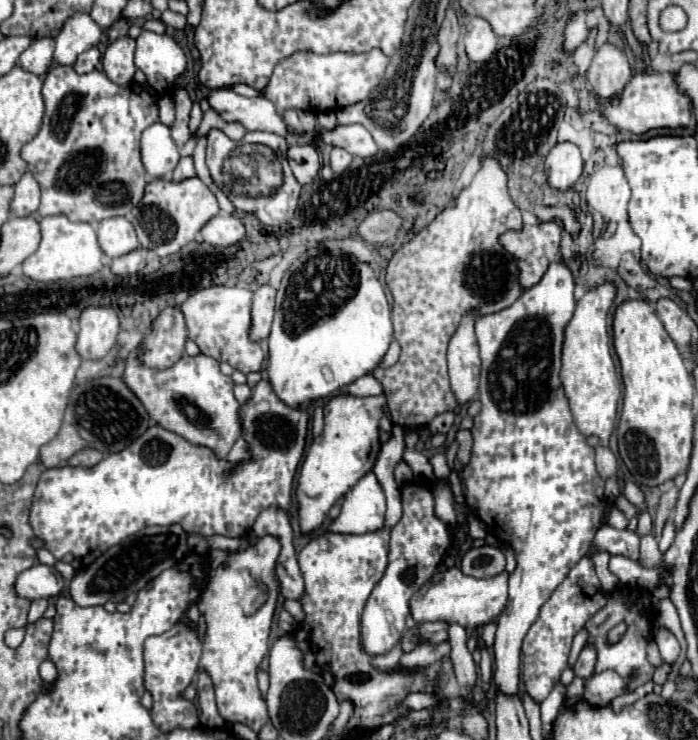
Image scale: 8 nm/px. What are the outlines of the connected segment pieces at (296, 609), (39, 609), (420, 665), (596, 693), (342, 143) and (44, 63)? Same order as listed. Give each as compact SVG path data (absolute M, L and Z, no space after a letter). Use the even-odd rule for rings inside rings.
M286 599L284 609L286 609L298 623L302 623L305 618L305 613L299 601Z
M42 598L42 600L32 600L30 614L28 614L28 622L30 622L30 624L34 624L36 620L40 620L46 608L48 608L48 600L44 600L44 598Z
M448 642L442 644L422 644L418 648L414 648L410 654L404 654L398 662L398 666L406 666L406 670L426 670L436 666L444 656L448 656L450 646Z
M600 672L586 680L584 700L592 706L606 706L612 698L626 692L626 680L620 678L616 672Z
M350 124L350 126L336 126L336 130L320 132L320 138L326 144L332 146L340 146L344 150L348 150L352 156L358 158L372 158L374 154L378 154L378 146L372 138L372 134L362 126L362 124Z
M34 38L28 50L22 52L18 66L32 74L46 74L52 68L52 52L54 52L54 38Z

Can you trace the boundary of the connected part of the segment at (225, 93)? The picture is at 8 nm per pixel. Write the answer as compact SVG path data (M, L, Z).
M230 88L212 90L206 96L210 108L214 108L222 120L226 122L240 122L246 130L264 130L280 134L292 140L292 134L286 130L282 116L276 112L274 104L262 96L246 98L234 94Z

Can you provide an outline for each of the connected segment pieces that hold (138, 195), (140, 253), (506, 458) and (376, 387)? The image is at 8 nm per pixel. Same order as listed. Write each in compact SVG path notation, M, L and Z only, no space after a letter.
M54 66L46 78L44 78L44 88L42 88L42 94L44 94L44 104L46 104L46 112L44 112L44 122L42 122L42 128L40 132L22 148L22 158L28 162L28 170L34 174L34 178L38 180L40 188L42 188L42 202L40 202L40 208L38 208L38 214L40 216L54 216L54 214L66 214L70 220L74 222L100 222L100 220L106 220L106 218L112 218L112 216L126 216L130 214L130 210L134 210L138 206L138 202L142 200L142 194L144 194L144 186L148 184L148 176L146 176L146 170L142 166L142 160L140 160L140 136L142 132L158 122L158 104L154 98L150 98L146 102L146 90L140 90L136 92L134 90L134 84L128 84L128 86L118 86L114 82L110 82L110 78L102 72L102 70L92 70L90 74L76 74L70 66Z
M134 250L126 256L120 256L116 260L112 260L112 272L116 276L130 276L130 274L136 274L140 268L142 268L142 262L144 262L144 256L146 256L146 250Z
M554 262L548 272L542 276L542 280L532 286L530 290L526 290L510 308L482 316L476 322L476 338L478 338L478 346L480 346L480 358L482 358L482 374L480 374L480 402L482 402L482 410L480 414L474 418L474 426L472 426L472 436L474 436L474 446L472 446L472 458L470 464L462 470L462 482L464 482L464 490L466 490L466 504L476 510L478 518L482 518L486 524L498 524L498 528L504 530L506 540L510 540L512 550L516 552L516 564L528 564L532 562L532 568L516 568L510 574L510 592L508 592L508 604L504 608L504 612L498 618L498 632L496 632L496 644L494 644L494 682L498 686L498 692L502 694L518 694L518 684L520 684L520 644L526 636L526 632L530 630L530 626L536 622L542 604L550 598L550 594L558 588L558 584L566 578L566 574L570 572L570 568L588 554L592 538L596 534L596 530L602 526L604 522L604 514L606 514L606 500L604 500L604 480L598 476L596 466L594 466L594 448L586 444L586 438L578 432L576 424L572 422L572 414L568 408L568 400L564 396L558 372L560 372L560 354L562 354L562 342L564 342L564 328L570 322L572 314L574 314L574 276L570 272L570 268L562 262Z
M364 376L364 378L356 380L354 384L350 384L346 390L354 396L378 396L378 394L382 394L382 386L374 376Z

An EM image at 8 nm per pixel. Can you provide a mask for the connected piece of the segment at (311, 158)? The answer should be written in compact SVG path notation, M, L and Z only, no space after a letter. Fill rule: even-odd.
M312 144L288 148L288 162L300 184L310 184L324 166L320 152Z

